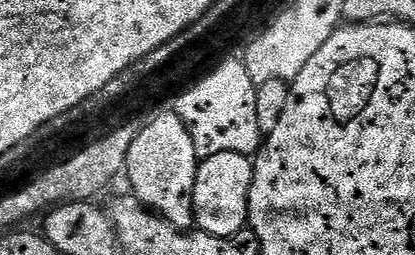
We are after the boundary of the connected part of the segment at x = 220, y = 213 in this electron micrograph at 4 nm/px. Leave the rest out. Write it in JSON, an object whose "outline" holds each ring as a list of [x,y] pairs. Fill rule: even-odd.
{"outline":[[[212,154],[212,158],[201,161],[196,174],[196,186],[194,187],[194,218],[197,227],[207,232],[209,236],[228,238],[235,236],[237,232],[243,231],[248,224],[248,194],[250,183],[254,177],[254,166],[251,157],[244,154]]]}

